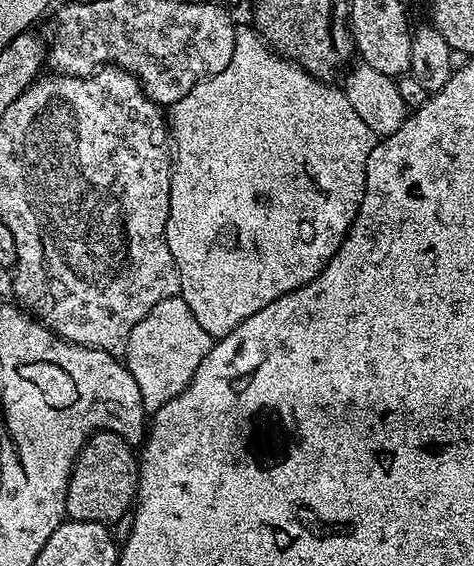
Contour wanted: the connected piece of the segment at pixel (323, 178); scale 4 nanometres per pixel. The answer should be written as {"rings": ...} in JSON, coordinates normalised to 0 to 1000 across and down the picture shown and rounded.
{"rings":[[[530,44],[498,48],[494,71],[494,99],[485,99],[485,113],[460,127],[460,134],[420,145],[384,177],[359,189],[359,244],[367,253],[367,306],[359,325],[359,382],[350,389],[350,431],[359,438],[359,452],[367,452],[367,466],[380,482],[378,525],[392,530],[401,551],[409,551],[409,565],[435,580],[435,587],[462,601],[475,597],[511,565],[527,565],[536,551],[553,551],[561,537],[578,537],[586,523],[603,516],[620,516],[650,504],[679,481],[679,473],[713,445],[713,438],[743,401],[747,382],[759,366],[772,325],[772,283],[781,283],[781,269],[789,256],[789,240],[781,226],[772,226],[764,205],[747,198],[738,177],[730,177],[724,157],[709,159],[700,148],[686,148],[677,140],[650,133],[635,117],[627,117],[593,102]]]}

